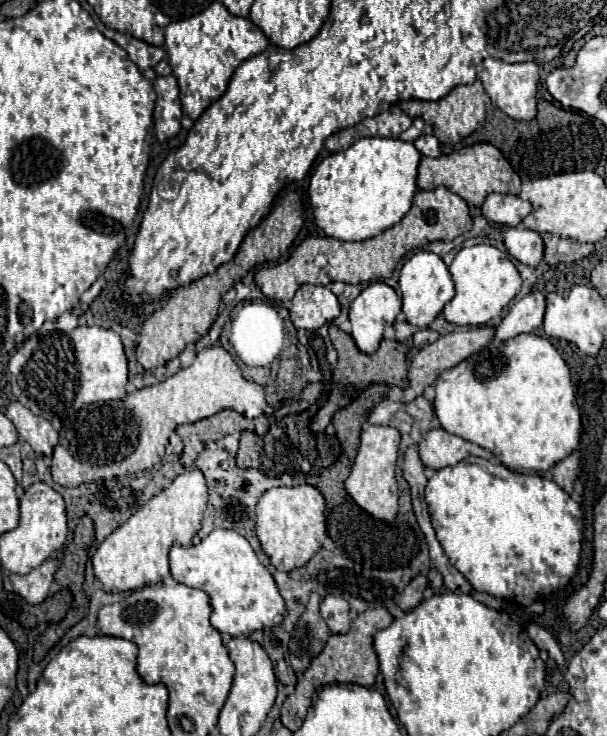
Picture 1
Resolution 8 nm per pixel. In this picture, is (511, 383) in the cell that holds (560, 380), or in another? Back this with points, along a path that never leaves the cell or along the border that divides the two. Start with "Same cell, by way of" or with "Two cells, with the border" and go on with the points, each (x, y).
Same cell, by way of (560, 389)

